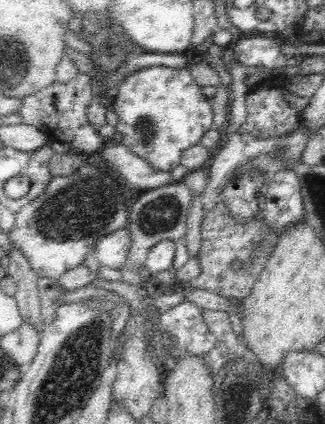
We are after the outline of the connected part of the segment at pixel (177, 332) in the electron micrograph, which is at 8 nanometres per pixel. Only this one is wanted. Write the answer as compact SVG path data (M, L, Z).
M184 299L159 316L166 334L175 338L174 344L184 353L204 356L216 344L216 336L204 320L204 311Z

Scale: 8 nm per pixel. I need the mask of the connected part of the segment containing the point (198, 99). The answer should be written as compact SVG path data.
M149 66L136 70L117 84L117 94L113 97L112 106L118 114L118 124L115 132L124 135L123 146L130 153L150 162L156 170L170 172L181 164L181 155L184 150L196 143L200 143L202 134L212 126L212 108L208 99L200 92L201 86L192 79L192 75L184 68L172 68L171 66Z

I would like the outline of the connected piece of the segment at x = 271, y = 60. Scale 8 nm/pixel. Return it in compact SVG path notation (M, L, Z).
M242 35L232 45L237 62L272 70L286 66L288 56L282 54L277 37Z

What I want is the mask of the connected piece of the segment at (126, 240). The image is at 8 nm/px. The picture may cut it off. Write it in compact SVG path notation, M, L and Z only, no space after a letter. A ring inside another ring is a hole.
M125 227L97 240L92 252L100 265L119 269L126 260L130 243L131 236Z

